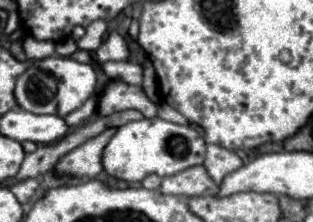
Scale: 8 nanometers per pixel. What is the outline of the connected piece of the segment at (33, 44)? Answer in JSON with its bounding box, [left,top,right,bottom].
[24,36,56,60]

